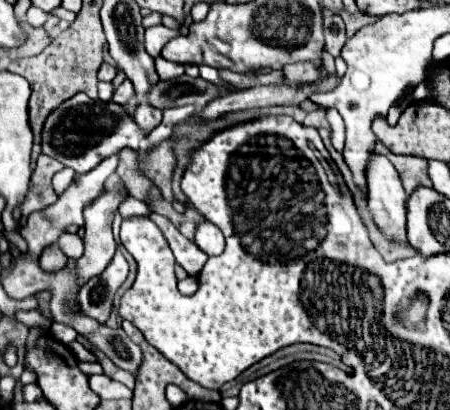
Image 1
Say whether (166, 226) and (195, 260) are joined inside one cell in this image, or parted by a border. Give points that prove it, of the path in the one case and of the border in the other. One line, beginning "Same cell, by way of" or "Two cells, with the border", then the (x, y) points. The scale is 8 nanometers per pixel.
Same cell, by way of (183, 256)

